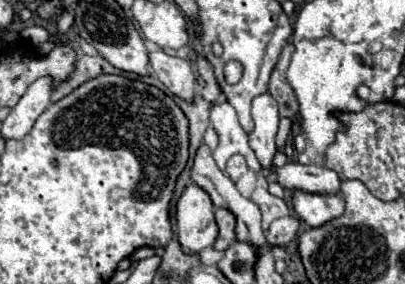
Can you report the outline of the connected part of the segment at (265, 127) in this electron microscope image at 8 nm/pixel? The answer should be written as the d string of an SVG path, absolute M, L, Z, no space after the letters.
M264 92L252 100L252 118L256 122L250 134L250 148L256 152L262 168L272 166L272 158L276 154L276 132L278 132L278 104L276 100Z

